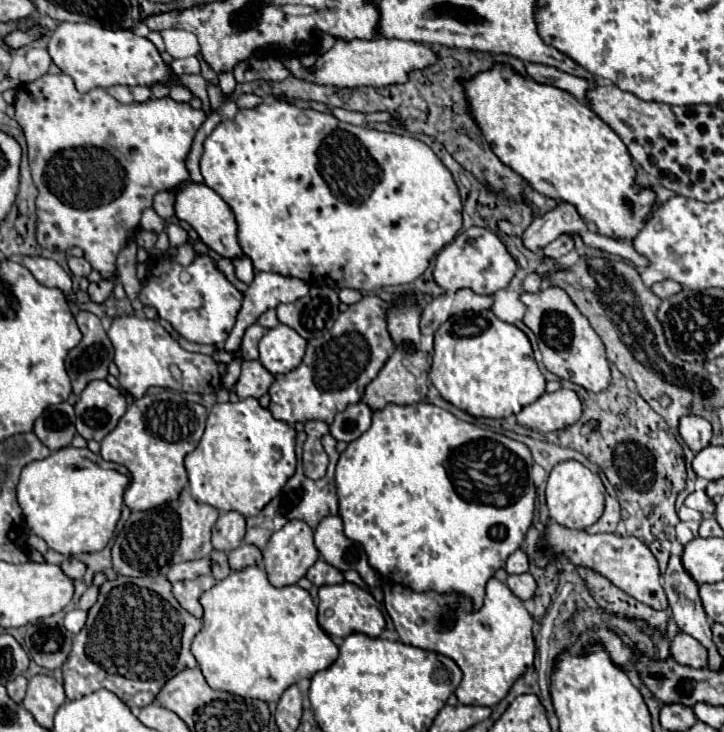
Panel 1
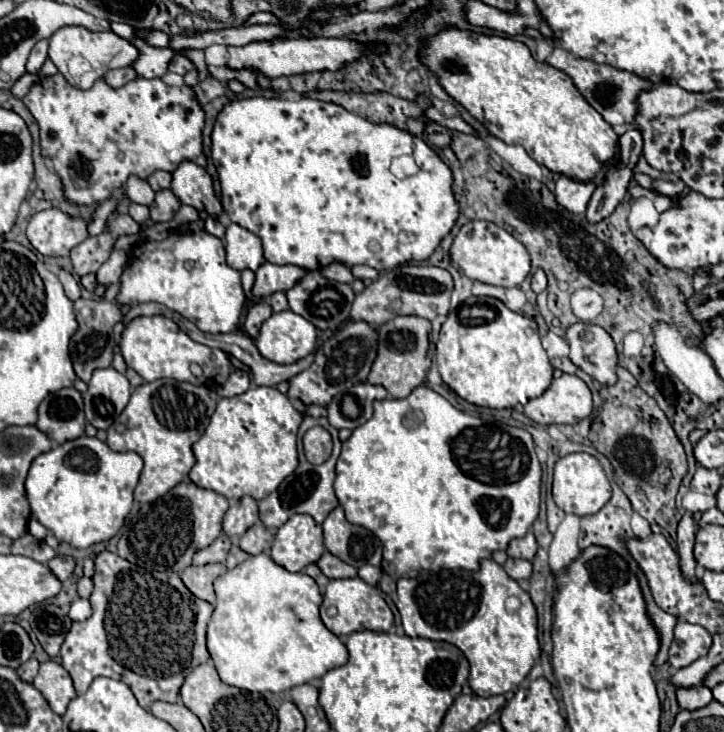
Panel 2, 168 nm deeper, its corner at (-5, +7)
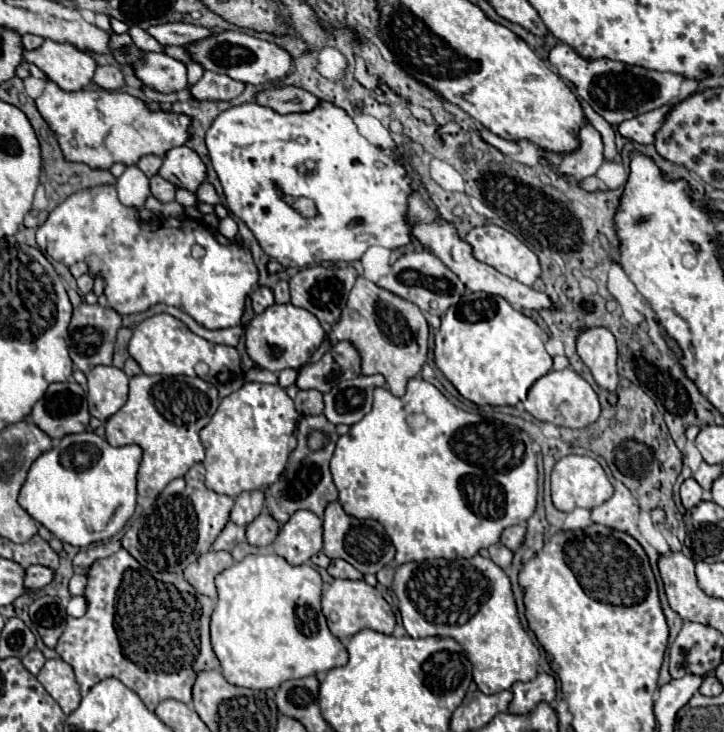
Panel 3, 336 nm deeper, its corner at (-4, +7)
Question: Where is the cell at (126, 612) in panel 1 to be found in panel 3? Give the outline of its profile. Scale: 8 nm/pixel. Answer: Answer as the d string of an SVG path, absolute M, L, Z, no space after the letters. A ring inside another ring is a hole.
M120 548L116 554L100 558L90 566L84 596L88 600L86 614L82 618L68 618L66 630L62 632L56 646L58 656L74 668L82 694L88 694L88 690L96 682L112 676L126 684L130 690L134 690L144 706L154 712L154 708L168 698L190 704L190 690L196 674L206 668L220 670L220 662L212 652L208 634L214 600L192 590L192 586L184 578L180 580L178 574L152 574L144 570L124 548Z

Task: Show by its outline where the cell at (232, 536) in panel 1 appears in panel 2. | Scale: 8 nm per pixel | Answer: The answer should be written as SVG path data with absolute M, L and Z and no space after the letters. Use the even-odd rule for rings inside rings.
M243 496L235 502L231 502L225 518L223 518L223 532L233 538L233 536L243 536L245 530L253 524L259 522L259 510L257 510L257 500Z

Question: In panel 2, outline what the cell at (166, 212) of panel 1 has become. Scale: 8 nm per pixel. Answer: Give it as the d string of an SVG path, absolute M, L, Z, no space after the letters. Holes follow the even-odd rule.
M155 170L155 172L147 178L147 182L151 184L151 188L153 188L153 190L163 190L163 188L169 188L169 184L171 184L171 172L165 172L165 170Z

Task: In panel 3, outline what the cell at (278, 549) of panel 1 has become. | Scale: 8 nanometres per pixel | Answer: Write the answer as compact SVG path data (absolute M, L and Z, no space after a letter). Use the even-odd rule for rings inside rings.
M298 510L274 540L274 552L288 564L300 566L322 550L322 520L310 510Z

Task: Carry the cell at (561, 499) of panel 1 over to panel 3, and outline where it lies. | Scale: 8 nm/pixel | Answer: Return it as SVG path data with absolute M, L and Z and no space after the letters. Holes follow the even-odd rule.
M564 456L556 462L551 473L551 498L554 506L562 512L572 512L574 508L596 508L612 496L612 484L604 468L590 456Z

